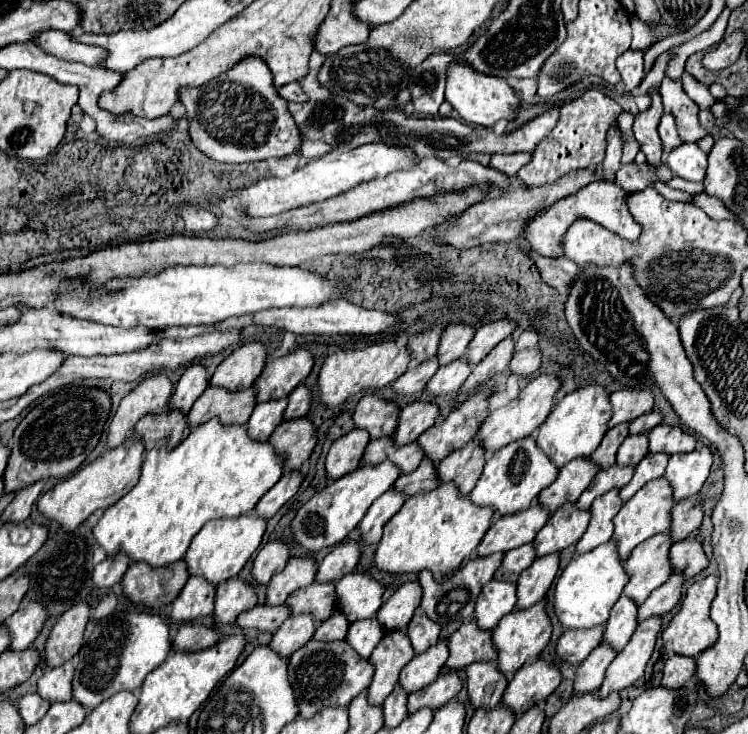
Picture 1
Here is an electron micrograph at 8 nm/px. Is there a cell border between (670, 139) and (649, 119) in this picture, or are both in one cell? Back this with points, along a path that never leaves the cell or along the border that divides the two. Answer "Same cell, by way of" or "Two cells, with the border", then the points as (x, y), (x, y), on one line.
Two cells, with the border (664, 113), (664, 115), (661, 117), (658, 126), (658, 132), (659, 137), (663, 142), (663, 151), (665, 155)

